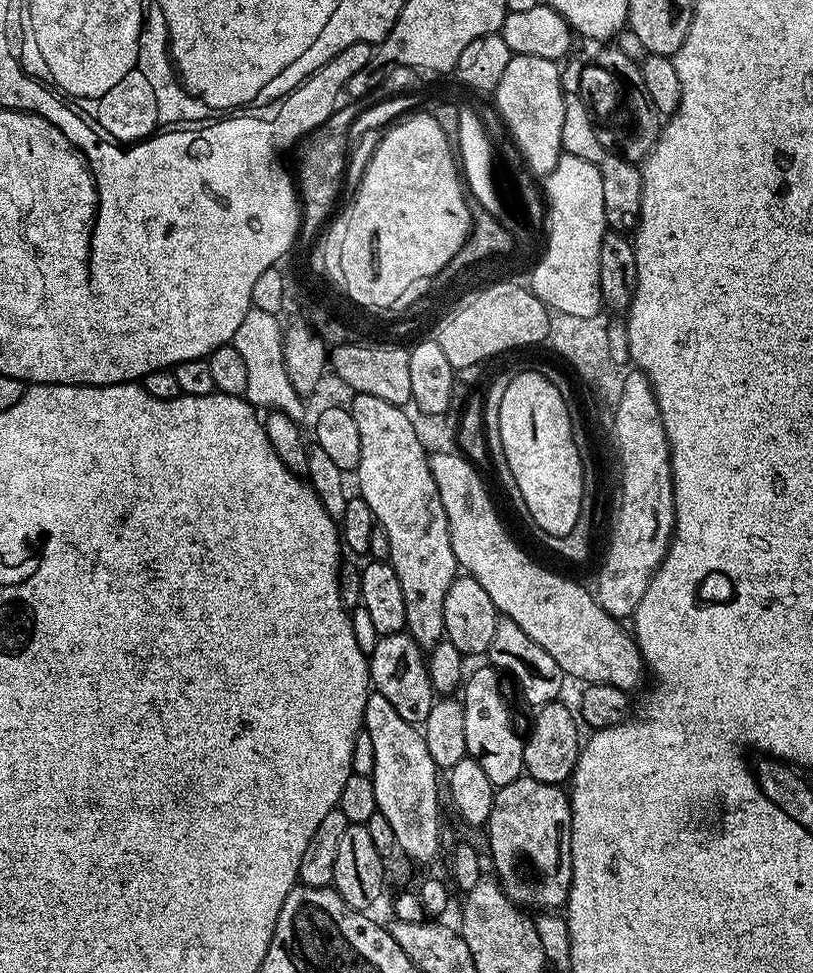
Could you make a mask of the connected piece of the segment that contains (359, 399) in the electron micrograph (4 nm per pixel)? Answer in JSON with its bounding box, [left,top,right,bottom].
[350,392,458,650]

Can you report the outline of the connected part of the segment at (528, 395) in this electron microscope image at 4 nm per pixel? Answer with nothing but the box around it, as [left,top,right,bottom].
[498,371,583,538]

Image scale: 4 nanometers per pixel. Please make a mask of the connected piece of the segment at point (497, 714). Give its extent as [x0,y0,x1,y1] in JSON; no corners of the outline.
[462,666,525,789]

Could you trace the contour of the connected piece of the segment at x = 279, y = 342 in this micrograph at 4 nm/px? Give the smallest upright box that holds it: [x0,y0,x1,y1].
[232,308,306,422]

